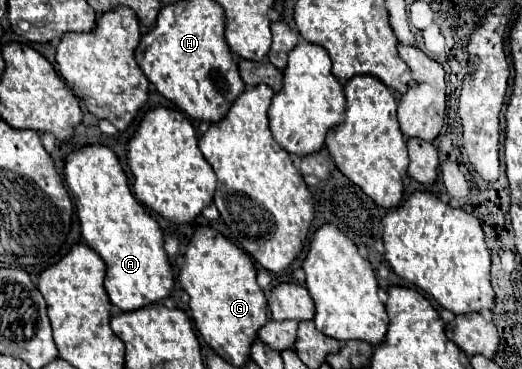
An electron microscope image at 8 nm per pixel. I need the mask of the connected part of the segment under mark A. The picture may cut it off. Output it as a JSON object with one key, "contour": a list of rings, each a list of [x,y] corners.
{"contour":[[[85,144],[67,152],[65,184],[77,208],[81,234],[107,266],[105,290],[123,312],[159,302],[173,290],[173,272],[163,250],[163,232],[157,220],[135,200],[117,156],[101,144]]]}

